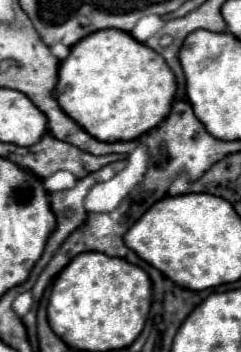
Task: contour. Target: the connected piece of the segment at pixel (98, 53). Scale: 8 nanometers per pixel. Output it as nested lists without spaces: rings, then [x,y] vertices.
[[[97,30],[79,40],[59,66],[55,96],[59,106],[101,142],[137,140],[167,114],[177,92],[165,58],[123,30]]]

